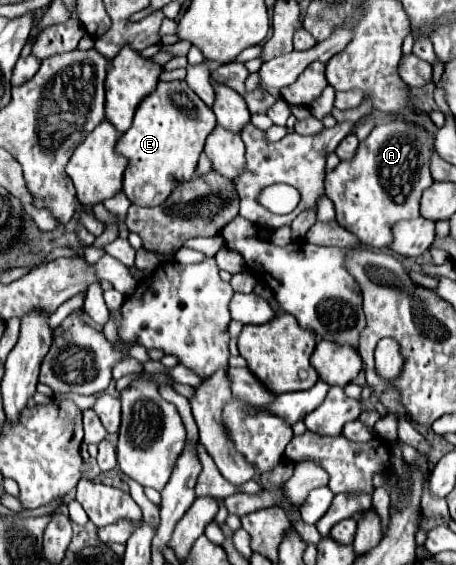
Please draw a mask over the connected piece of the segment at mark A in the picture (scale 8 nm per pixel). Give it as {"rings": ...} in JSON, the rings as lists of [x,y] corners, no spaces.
{"rings":[[[384,121],[358,145],[352,161],[340,161],[338,167],[326,173],[324,187],[334,203],[336,221],[354,233],[358,241],[372,249],[388,249],[394,241],[392,227],[402,219],[418,217],[420,195],[432,185],[428,171],[430,141],[422,129],[402,125],[402,121]]]}

